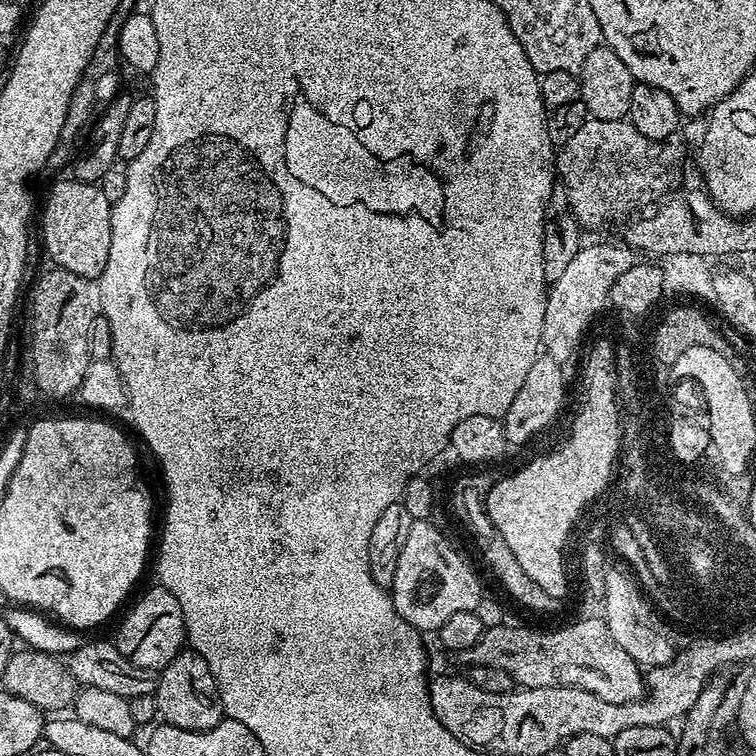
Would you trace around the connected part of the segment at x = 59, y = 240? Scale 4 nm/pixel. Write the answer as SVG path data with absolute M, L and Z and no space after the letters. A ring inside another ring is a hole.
M71 178L60 180L48 192L48 201L44 204L44 248L48 251L51 262L57 268L65 268L70 270L70 274L78 274L85 278L99 278L106 270L106 258L110 258L110 234L112 233L112 203L106 198L106 194L102 194L99 183L87 184L86 182L78 182Z

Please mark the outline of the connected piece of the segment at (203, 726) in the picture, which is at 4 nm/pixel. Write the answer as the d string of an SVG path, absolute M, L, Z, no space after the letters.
M180 651L159 673L154 695L156 711L162 717L163 723L172 724L175 728L205 732L225 719L224 701L218 690L218 682L214 682L214 674L210 674L206 658L202 658L202 654L197 652Z

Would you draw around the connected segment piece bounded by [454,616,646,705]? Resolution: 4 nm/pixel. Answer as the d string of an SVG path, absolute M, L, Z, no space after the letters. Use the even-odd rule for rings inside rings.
M603 617L582 618L568 626L556 630L534 630L526 626L510 626L505 622L498 626L485 628L482 638L469 650L455 653L454 660L466 664L468 668L496 668L510 674L513 683L523 688L540 689L546 686L570 686L571 688L586 689L604 702L612 705L629 704L640 700L646 691L646 680L641 665L627 654L610 637L609 627Z

